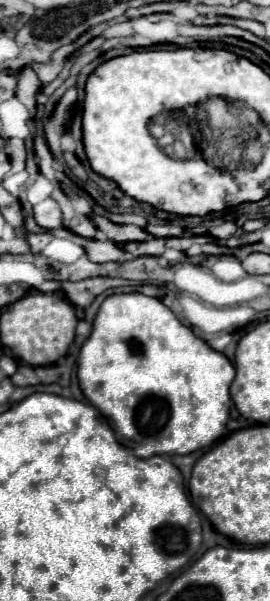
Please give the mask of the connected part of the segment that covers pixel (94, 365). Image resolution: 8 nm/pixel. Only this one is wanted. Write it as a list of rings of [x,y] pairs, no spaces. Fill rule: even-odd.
[[[112,294],[94,318],[94,330],[78,356],[78,380],[84,396],[108,420],[118,442],[132,448],[138,458],[154,454],[190,454],[206,448],[226,432],[230,416],[230,384],[234,366],[204,340],[178,322],[158,298],[144,294]]]

